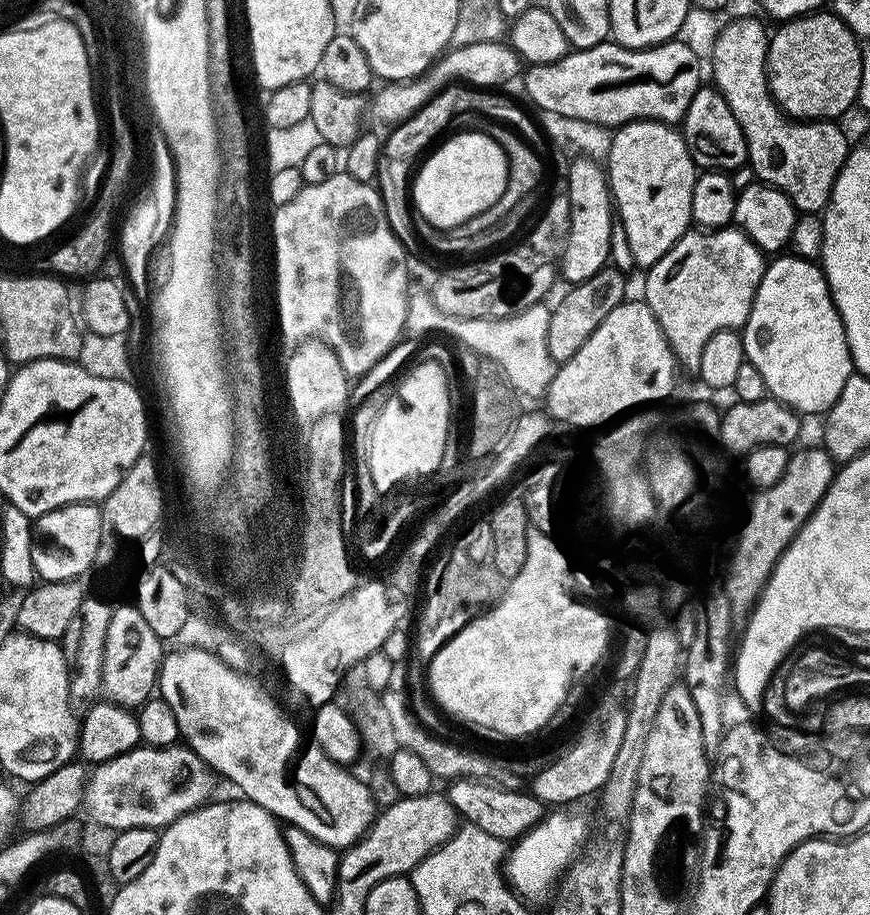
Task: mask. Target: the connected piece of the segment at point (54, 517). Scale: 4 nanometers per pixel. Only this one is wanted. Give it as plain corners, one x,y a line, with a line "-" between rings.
95,503
68,504
64,508
55,508
39,517
34,524
34,566
36,575
41,581
46,580
75,580
83,577
83,572
93,571
98,542
102,534
102,518
100,509

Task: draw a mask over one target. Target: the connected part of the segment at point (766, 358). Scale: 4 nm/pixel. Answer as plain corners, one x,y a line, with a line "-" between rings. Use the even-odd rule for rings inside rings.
780,254
773,260
776,261
773,264
771,261
765,267
762,282
756,287
750,318
742,329
744,355
747,363
758,366
771,399
779,400
793,412
805,417
812,416
815,412
827,413
834,406
834,402
838,402
838,394
842,394
846,378
854,375
844,323
832,300
832,291
828,288
824,269
817,261
804,260
795,254

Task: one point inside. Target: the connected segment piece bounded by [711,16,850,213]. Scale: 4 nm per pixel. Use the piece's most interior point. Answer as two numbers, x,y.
801,158

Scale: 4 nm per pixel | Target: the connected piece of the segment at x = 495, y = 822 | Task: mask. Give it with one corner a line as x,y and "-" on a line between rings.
454,780
447,785
446,795
461,821
473,823
493,838
515,842
544,819
546,805
529,791
494,785
480,780

